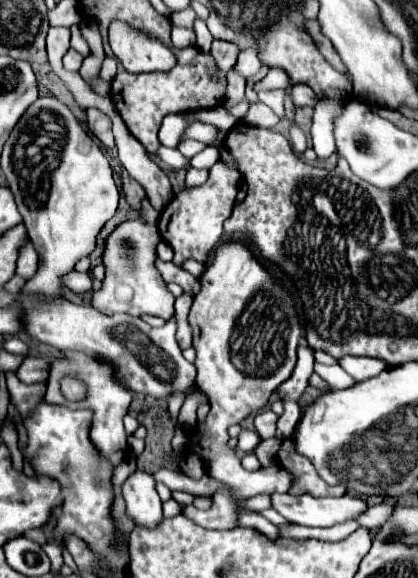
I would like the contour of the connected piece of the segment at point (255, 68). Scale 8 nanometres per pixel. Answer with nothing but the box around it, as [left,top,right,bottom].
[233,48,261,80]

